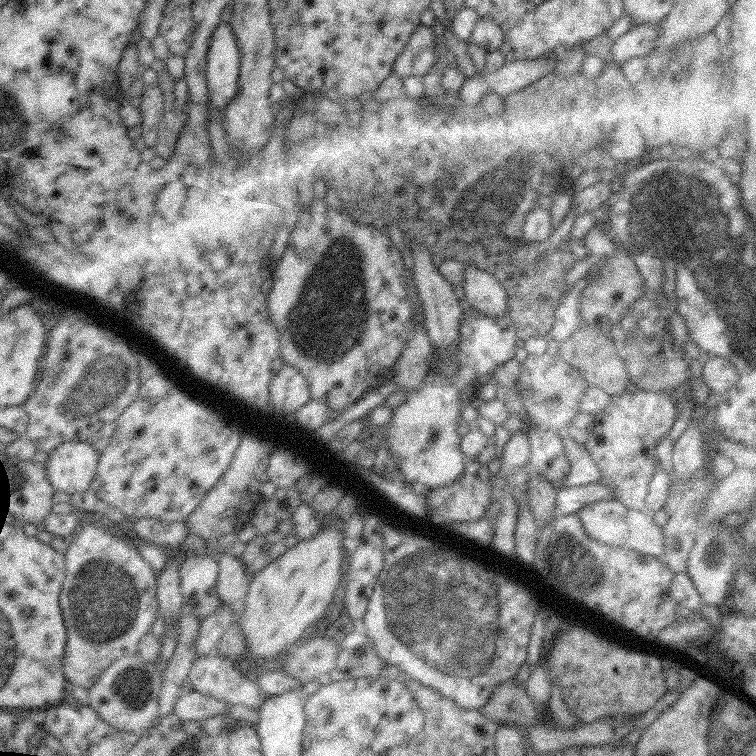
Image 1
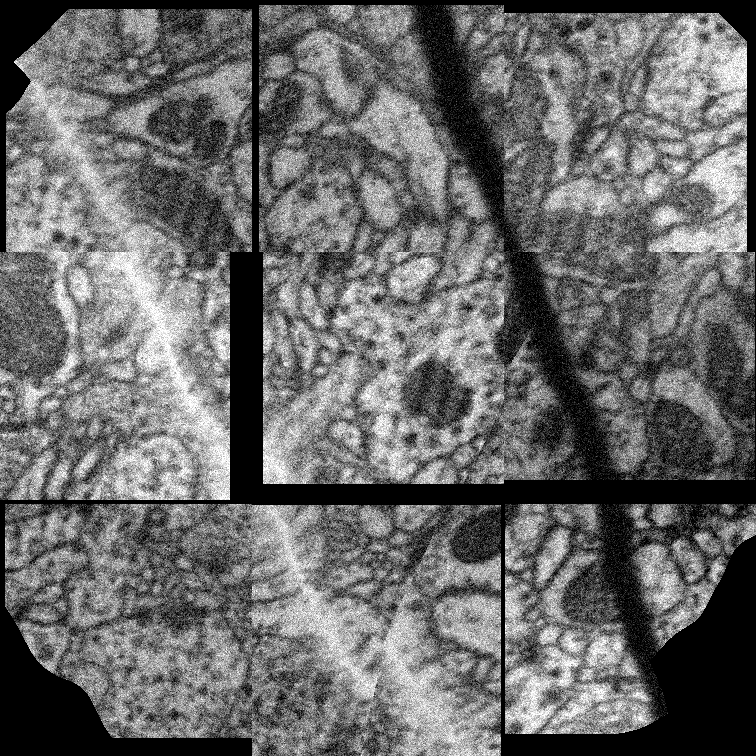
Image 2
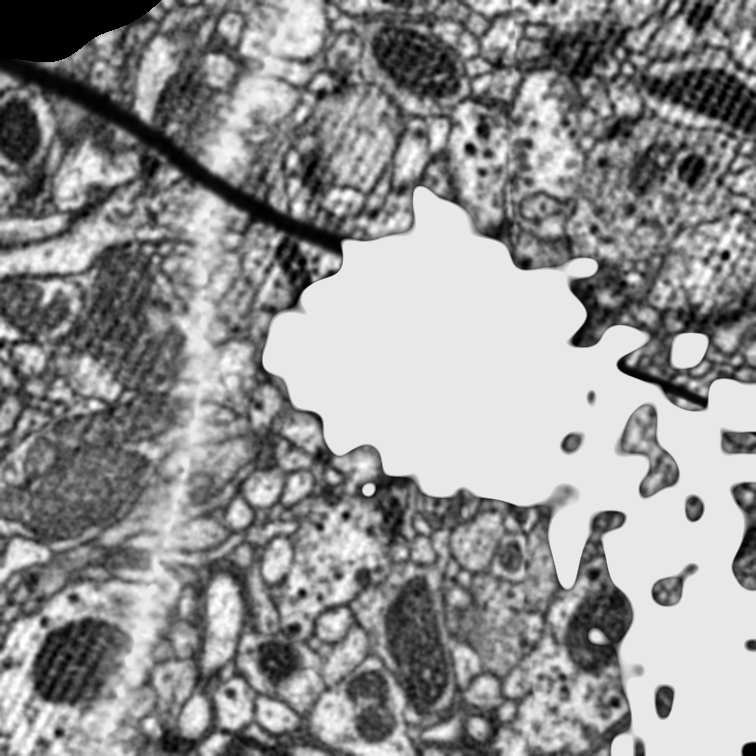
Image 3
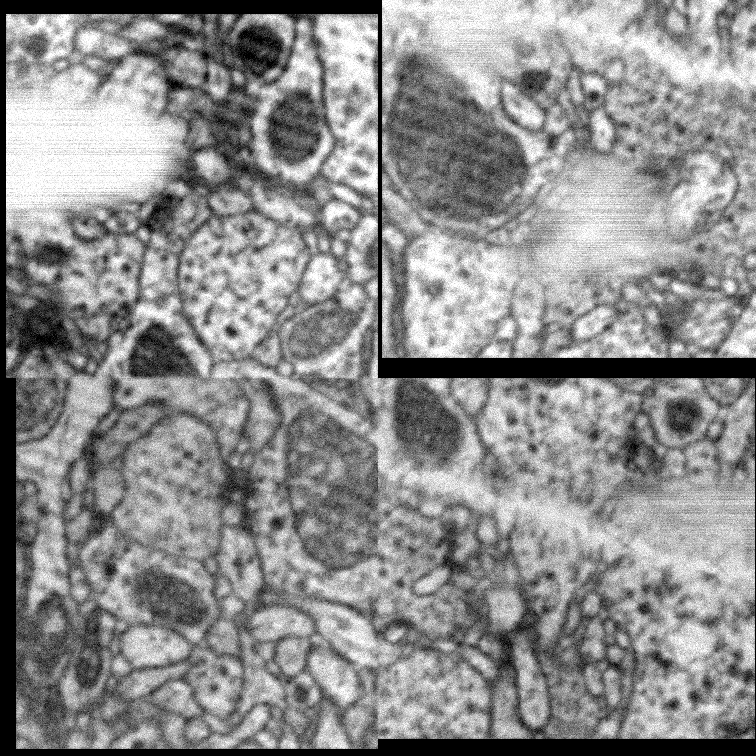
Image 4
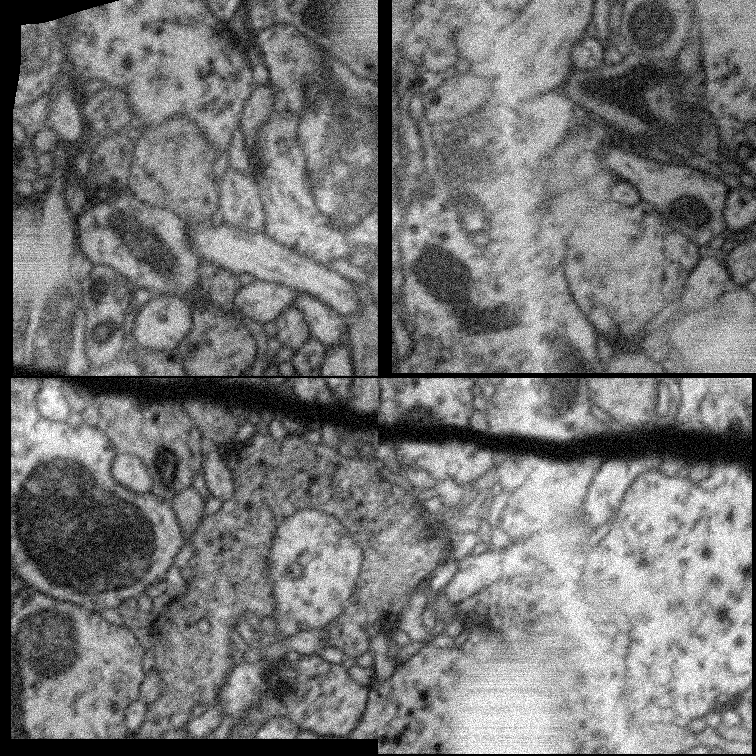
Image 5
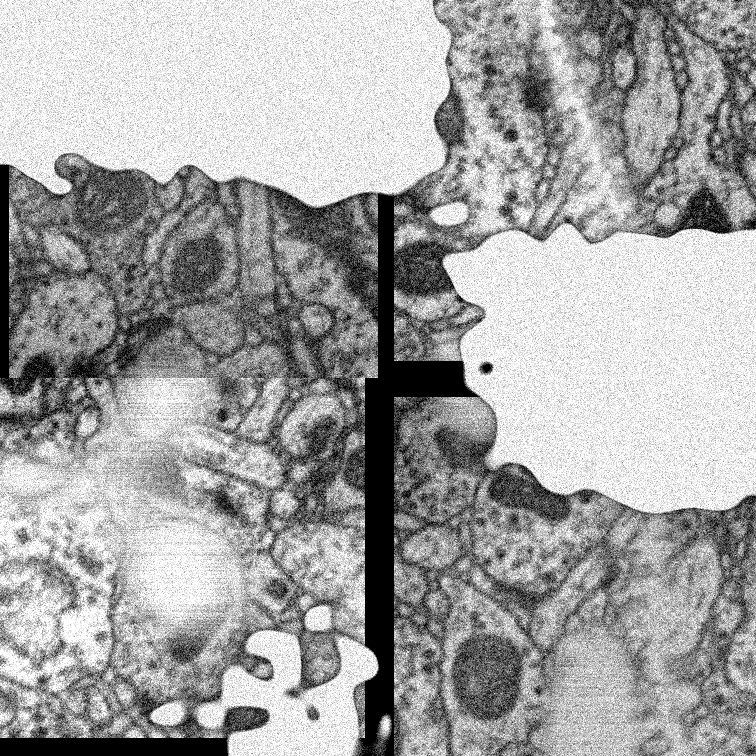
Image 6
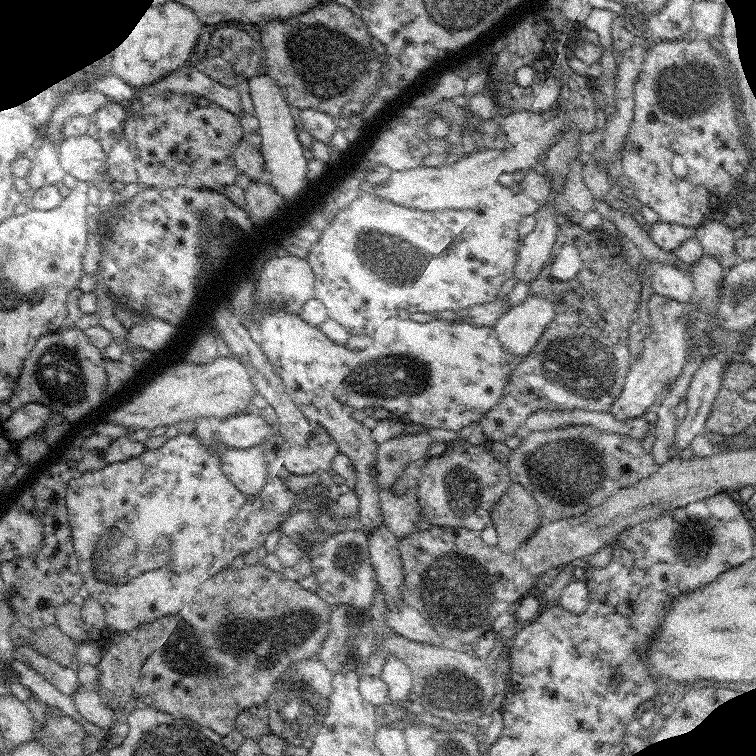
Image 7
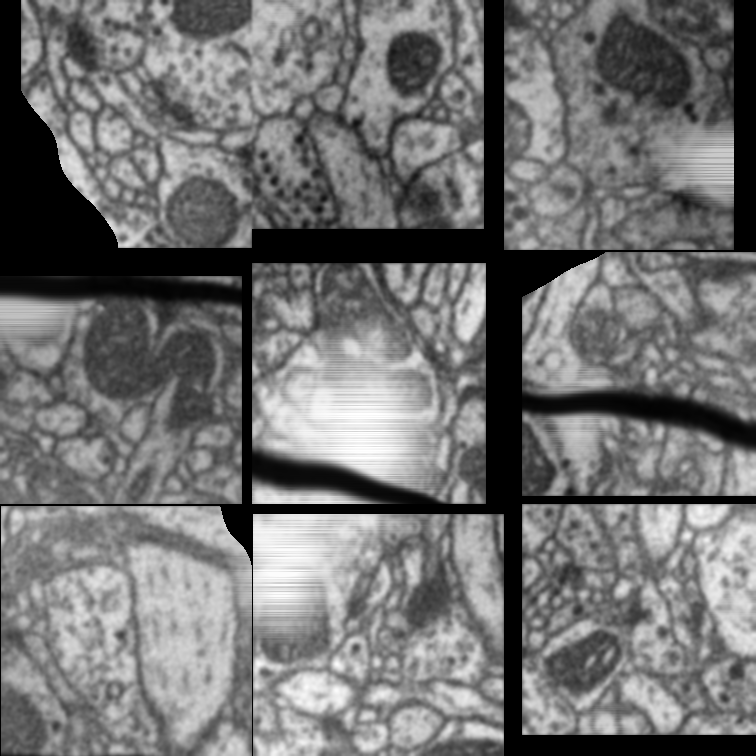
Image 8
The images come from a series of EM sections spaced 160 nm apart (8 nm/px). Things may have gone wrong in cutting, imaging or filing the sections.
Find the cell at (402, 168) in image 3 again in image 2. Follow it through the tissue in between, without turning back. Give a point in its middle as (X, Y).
(555, 549)

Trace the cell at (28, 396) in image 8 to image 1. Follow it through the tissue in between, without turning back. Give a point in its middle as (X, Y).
(580, 469)

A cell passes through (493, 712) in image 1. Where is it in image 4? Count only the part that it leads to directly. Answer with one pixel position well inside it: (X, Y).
(261, 425)

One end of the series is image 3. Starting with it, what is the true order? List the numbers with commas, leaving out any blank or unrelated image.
3, 2, 5, 4, 1, 6, 7, 8

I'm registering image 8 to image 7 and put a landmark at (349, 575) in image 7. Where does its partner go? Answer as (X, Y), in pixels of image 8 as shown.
(95, 458)

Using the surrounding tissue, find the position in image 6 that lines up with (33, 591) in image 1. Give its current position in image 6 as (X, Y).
(413, 668)

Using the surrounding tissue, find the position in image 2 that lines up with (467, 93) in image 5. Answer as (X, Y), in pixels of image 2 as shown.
(609, 207)

